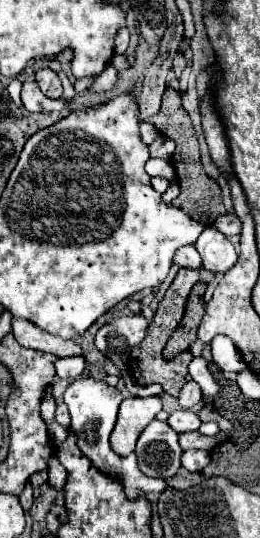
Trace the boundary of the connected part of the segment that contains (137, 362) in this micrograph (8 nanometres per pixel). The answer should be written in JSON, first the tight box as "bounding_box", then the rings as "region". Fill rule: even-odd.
{"bounding_box":[128,268,200,396],"region":[[[180,268],[180,272],[176,274],[174,282],[170,284],[170,288],[166,290],[148,330],[146,330],[146,338],[144,342],[140,342],[140,346],[134,346],[132,348],[132,358],[128,358],[128,366],[130,366],[130,372],[134,376],[136,382],[140,382],[142,386],[148,386],[148,384],[160,384],[164,388],[166,394],[172,394],[172,396],[178,396],[180,388],[186,384],[186,374],[188,374],[188,364],[192,360],[192,354],[186,350],[182,354],[178,354],[174,360],[164,360],[162,358],[162,350],[166,346],[166,340],[170,338],[170,334],[174,332],[174,328],[178,326],[178,322],[182,320],[182,314],[184,314],[184,304],[188,300],[188,294],[192,290],[192,286],[198,282],[198,276],[200,270],[188,270],[188,268]]]}

